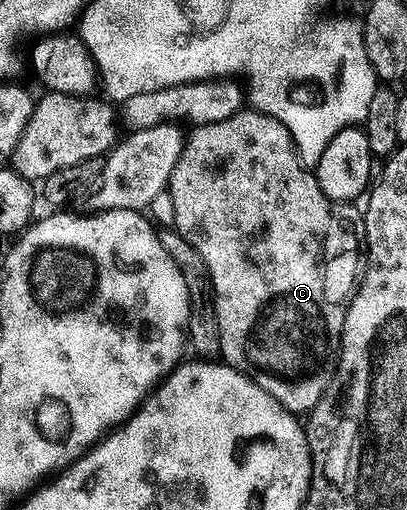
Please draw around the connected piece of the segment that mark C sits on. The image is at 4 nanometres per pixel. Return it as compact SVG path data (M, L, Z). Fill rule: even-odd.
M250 107L243 108L241 111L233 113L231 117L220 119L218 123L208 123L207 125L196 125L185 134L182 143L182 154L180 155L176 167L170 176L170 184L168 190L172 197L172 204L175 208L175 223L173 228L178 230L178 234L182 236L188 243L192 243L192 247L196 247L196 251L200 251L200 255L204 259L204 263L208 263L208 271L210 272L210 288L214 299L214 310L216 311L216 319L220 327L220 347L222 348L220 357L225 364L231 365L233 369L237 369L239 373L246 374L247 377L260 386L264 391L268 391L268 395L272 395L272 399L276 399L280 404L288 410L289 413L295 415L309 414L311 409L316 407L316 403L326 393L326 389L330 386L330 380L334 377L336 362L338 359L338 348L342 345L342 328L344 327L344 319L346 318L346 306L349 305L351 297L354 296L356 282L360 277L360 254L364 249L364 213L357 204L347 203L345 201L333 201L328 199L328 195L324 195L324 191L320 191L320 183L314 177L313 172L307 166L303 165L298 150L294 148L294 140L288 131L288 127L284 127L284 123L280 123L275 118L267 114L259 113Z

